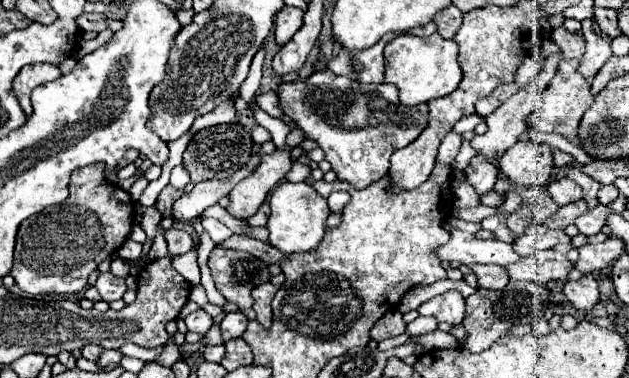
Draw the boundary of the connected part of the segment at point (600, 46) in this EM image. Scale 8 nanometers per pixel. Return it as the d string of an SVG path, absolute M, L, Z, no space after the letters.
M590 19L582 21L582 35L586 39L586 53L580 59L578 71L586 79L592 79L600 71L600 67L608 61L612 51L610 51L610 43L604 37L600 37L592 31L592 21Z

